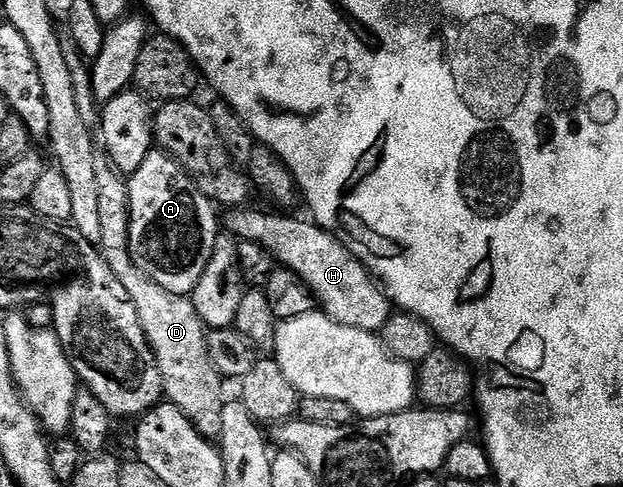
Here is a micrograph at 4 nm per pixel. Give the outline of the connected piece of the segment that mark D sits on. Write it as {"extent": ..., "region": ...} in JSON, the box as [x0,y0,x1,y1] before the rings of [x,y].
{"extent":[96,157,227,441],"region":[[[105,157],[96,159],[96,182],[98,186],[98,207],[100,212],[100,241],[96,244],[102,259],[116,273],[120,285],[134,301],[134,308],[140,317],[140,325],[150,342],[150,348],[162,374],[162,390],[165,398],[174,403],[192,421],[197,431],[211,441],[221,435],[224,405],[227,396],[222,396],[224,380],[216,365],[208,357],[208,328],[202,324],[192,301],[185,295],[168,293],[160,289],[130,259],[130,198],[128,183]]]}

